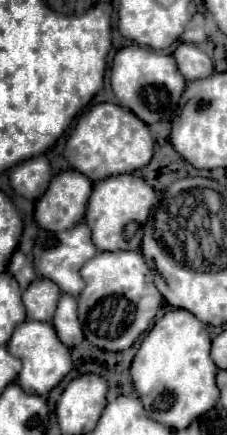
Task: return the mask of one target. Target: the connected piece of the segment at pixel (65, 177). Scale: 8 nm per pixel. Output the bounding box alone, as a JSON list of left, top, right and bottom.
[36,171,92,231]

